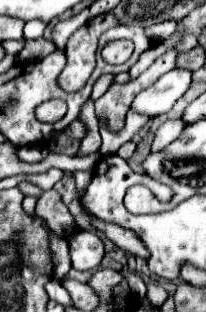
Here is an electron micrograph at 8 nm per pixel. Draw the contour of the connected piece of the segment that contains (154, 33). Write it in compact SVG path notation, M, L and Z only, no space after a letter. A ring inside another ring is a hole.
M167 20L167 22L161 22L161 24L157 24L157 26L151 26L151 28L145 28L145 32L147 32L147 36L151 38L151 40L165 40L165 38L169 38L173 32L175 32L175 22L171 22L171 20Z

